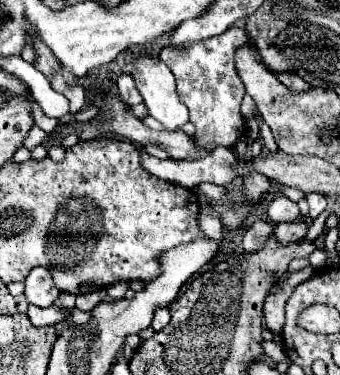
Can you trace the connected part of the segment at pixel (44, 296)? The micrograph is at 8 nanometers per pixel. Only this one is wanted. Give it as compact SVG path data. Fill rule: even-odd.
M36 267L32 273L26 277L26 291L24 291L28 303L36 307L50 307L60 295L60 289L56 289L50 271Z

